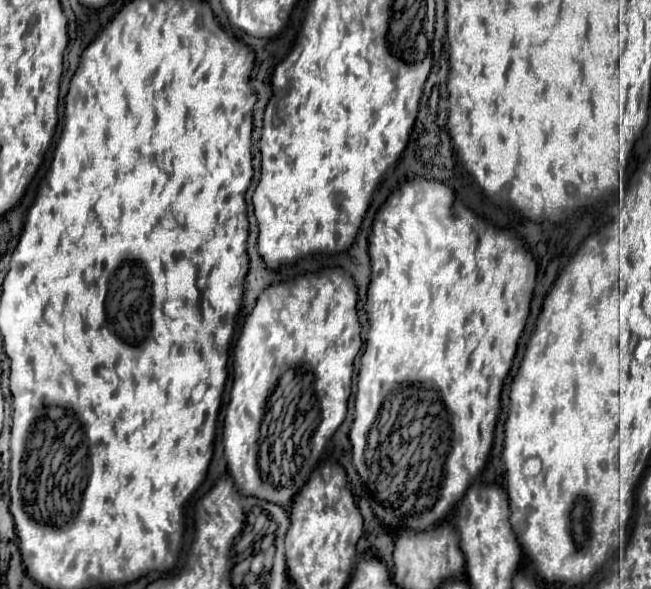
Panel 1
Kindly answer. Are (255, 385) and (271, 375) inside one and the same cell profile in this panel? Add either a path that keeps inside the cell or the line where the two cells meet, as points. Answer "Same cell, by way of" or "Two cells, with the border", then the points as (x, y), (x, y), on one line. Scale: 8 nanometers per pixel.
Same cell, by way of (262, 379)

